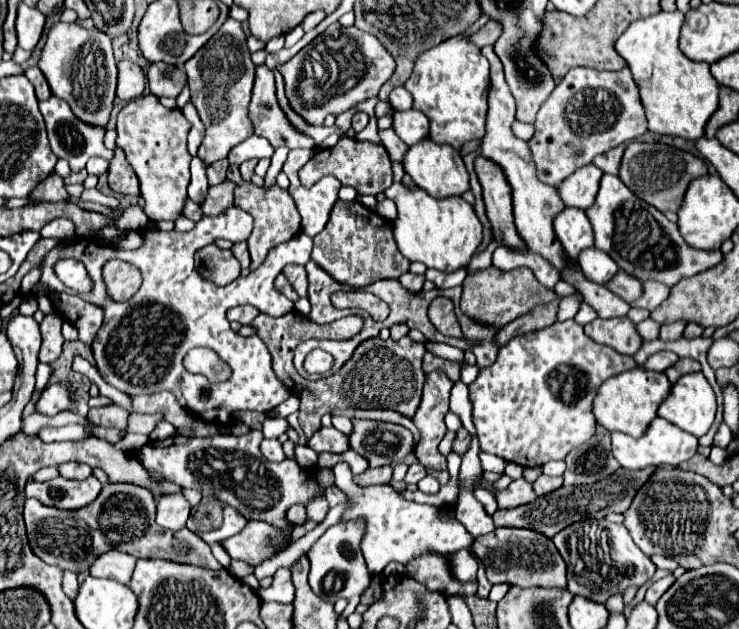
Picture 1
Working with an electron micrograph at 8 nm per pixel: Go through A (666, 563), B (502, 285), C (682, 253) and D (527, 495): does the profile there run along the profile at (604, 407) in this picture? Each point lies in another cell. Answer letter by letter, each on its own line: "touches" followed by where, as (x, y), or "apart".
A: apart
B: apart
C: apart
D: apart

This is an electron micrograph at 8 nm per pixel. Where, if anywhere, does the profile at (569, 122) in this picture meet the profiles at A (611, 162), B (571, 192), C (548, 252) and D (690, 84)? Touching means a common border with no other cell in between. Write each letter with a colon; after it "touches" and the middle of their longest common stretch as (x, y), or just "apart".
A: touches (606, 151)
B: touches (573, 172)
C: touches (535, 169)
D: touches (639, 97)

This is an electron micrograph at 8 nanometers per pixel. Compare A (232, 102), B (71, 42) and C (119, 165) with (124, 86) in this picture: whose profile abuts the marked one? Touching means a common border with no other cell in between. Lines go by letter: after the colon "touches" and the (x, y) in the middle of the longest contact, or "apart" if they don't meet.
A: apart
B: touches (117, 81)
C: apart

